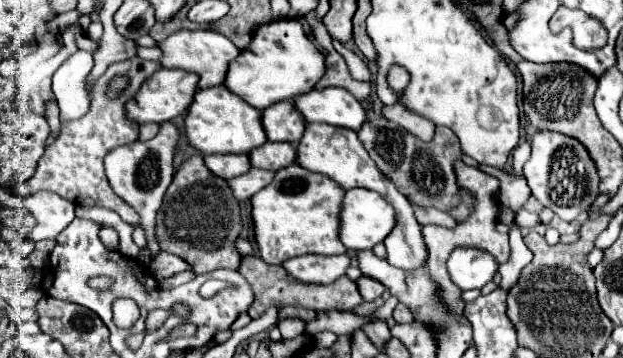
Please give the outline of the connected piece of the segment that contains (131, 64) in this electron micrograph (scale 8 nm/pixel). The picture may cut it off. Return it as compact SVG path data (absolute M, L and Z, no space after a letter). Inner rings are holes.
M131 57L127 61L113 63L107 69L107 73L97 81L97 85L91 93L89 113L77 121L71 121L67 127L63 127L61 137L55 141L55 145L47 147L43 157L39 159L39 167L37 167L35 175L29 181L19 185L19 189L17 189L19 197L29 197L37 191L53 191L53 193L69 199L75 205L97 205L97 207L111 209L125 223L135 225L133 240L136 245L139 248L147 247L147 237L145 237L145 231L141 229L139 213L135 213L133 207L129 207L121 197L117 197L107 183L107 177L103 173L103 157L119 145L127 145L127 143L137 141L139 125L125 117L125 101L129 97L133 97L133 93L141 87L141 83L151 73L155 73L159 67L161 65L157 61L145 61L141 57ZM111 77L127 77L129 79L127 89L121 91L121 95L117 99L107 97L107 81L111 81Z

